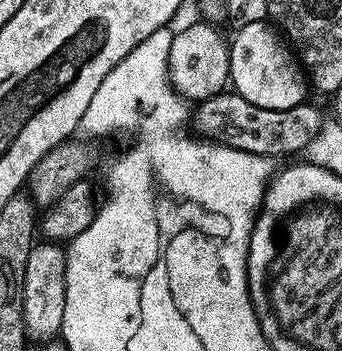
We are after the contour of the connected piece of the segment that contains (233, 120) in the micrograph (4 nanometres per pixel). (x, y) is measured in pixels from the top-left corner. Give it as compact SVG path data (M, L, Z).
M233 90L197 101L195 108L198 109L192 112L192 128L201 139L271 158L290 156L293 152L305 153L324 121L324 114L310 102L292 106L292 110L264 110L264 106L252 106L248 98Z

